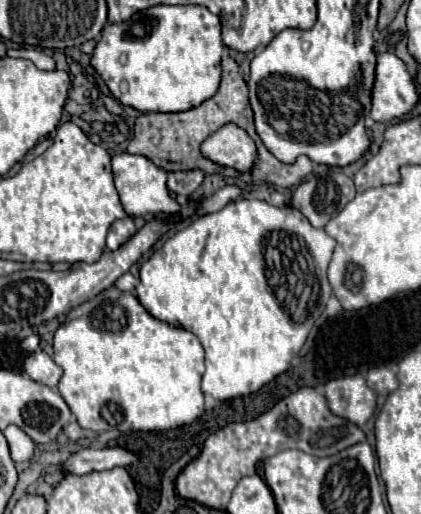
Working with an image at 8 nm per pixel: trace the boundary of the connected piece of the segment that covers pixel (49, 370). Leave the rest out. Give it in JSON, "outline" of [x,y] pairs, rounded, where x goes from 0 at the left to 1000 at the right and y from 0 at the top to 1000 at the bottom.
{"outline":[[[83,683],[74,687],[64,698],[59,698],[59,710],[55,710],[59,726],[88,741],[88,745],[102,745],[121,757],[135,753],[145,730],[150,730],[150,718],[107,687],[107,683]]]}

